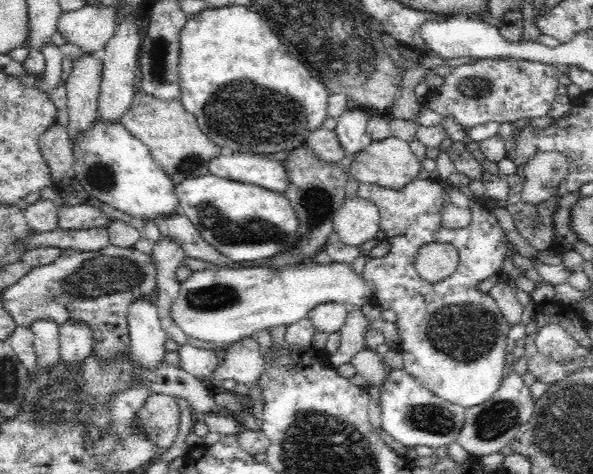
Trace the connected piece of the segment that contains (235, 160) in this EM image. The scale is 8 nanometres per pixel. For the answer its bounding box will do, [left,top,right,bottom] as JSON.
[209,151,288,194]

